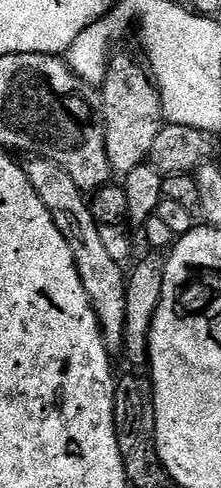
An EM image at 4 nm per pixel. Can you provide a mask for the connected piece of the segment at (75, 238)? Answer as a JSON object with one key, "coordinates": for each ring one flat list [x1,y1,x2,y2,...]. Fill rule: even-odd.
{"coordinates":[[31,156,27,161,30,162,25,162,24,168,28,175,28,183,32,183,39,201,44,203,44,207,48,207,48,215,52,215,56,227,60,227,60,235,64,235,68,247,72,247,80,279,98,316,106,349,112,355,121,354,126,318,127,274,123,266,116,263,116,259,108,256,108,250,100,239,99,224,92,217,87,194,83,193,80,187,76,187,72,175,68,175,68,171,64,171,64,167,60,167,55,161,43,157]]}

